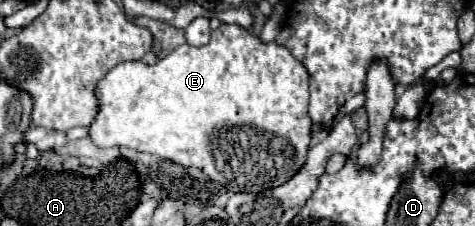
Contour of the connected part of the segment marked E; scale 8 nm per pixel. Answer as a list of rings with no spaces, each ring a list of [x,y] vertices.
[[[221,24],[207,46],[193,48],[183,44],[153,66],[141,60],[117,64],[95,84],[95,96],[99,104],[97,118],[87,130],[99,148],[133,148],[137,152],[157,154],[181,166],[201,168],[211,180],[233,186],[237,192],[275,188],[287,182],[305,164],[311,140],[311,120],[307,116],[309,74],[285,46],[275,42],[261,44],[257,36],[251,36],[245,28],[235,24]]]

